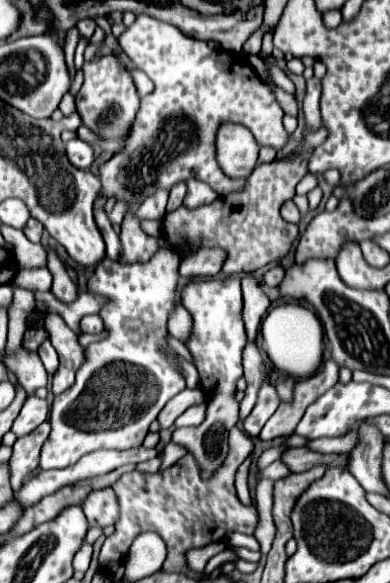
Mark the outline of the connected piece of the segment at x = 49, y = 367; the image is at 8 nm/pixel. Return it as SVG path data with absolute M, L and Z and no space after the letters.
M46 338L46 342L38 348L38 354L40 354L42 362L44 362L46 372L48 372L50 376L54 376L56 370L58 370L58 354L56 354L56 350L54 350L54 346L50 344L48 338Z

